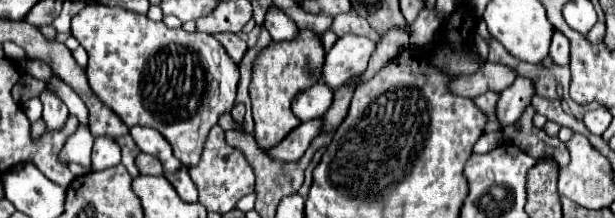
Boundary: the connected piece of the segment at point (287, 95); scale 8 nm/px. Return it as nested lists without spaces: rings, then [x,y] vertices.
[[[298,29],[298,35],[292,41],[272,41],[264,47],[254,65],[252,65],[252,81],[250,81],[250,101],[252,101],[252,115],[254,115],[254,137],[260,149],[272,147],[282,141],[294,127],[298,127],[298,117],[292,113],[290,103],[294,95],[302,89],[308,89],[318,81],[318,67],[324,61],[324,47],[320,37],[310,29]]]

